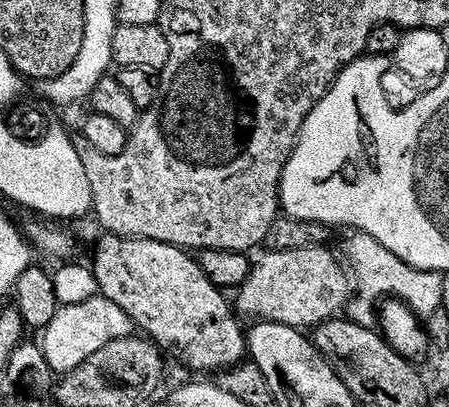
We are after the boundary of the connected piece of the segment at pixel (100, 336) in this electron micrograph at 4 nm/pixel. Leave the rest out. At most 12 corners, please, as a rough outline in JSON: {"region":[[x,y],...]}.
{"region":[[114,299],[60,307],[42,333],[52,373],[132,335]]}

